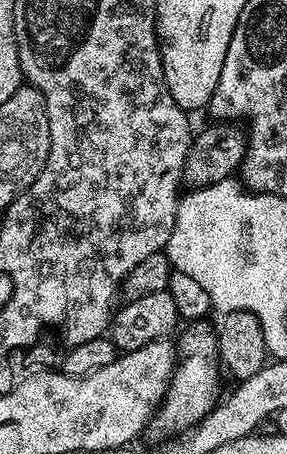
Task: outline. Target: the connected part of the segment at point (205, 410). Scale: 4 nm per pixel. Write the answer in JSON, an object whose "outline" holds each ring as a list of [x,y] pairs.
{"outline":[[[191,321],[186,326],[187,330],[179,338],[176,338],[177,362],[174,375],[170,378],[170,384],[166,391],[166,397],[162,399],[156,413],[150,420],[149,429],[155,430],[160,436],[181,434],[183,430],[190,430],[198,421],[204,420],[209,412],[220,401],[218,394],[218,374],[220,375],[220,363],[218,356],[218,336],[215,327],[209,326],[209,321]]]}

